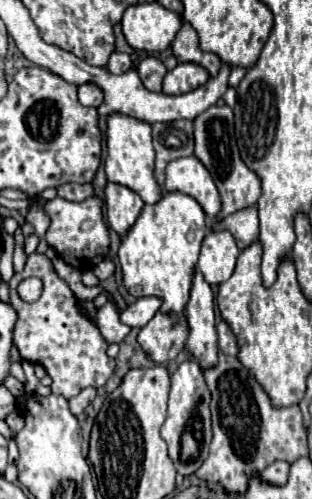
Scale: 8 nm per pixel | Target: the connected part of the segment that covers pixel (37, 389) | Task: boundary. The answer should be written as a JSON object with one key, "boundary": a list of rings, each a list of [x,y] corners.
{"boundary":[[[22,361],[22,369],[24,369],[26,379],[28,379],[28,383],[26,383],[26,391],[28,391],[30,395],[42,395],[42,397],[46,397],[46,395],[52,393],[50,387],[44,387],[44,385],[36,379],[36,375],[34,375],[34,367],[32,367],[28,361]]]}

